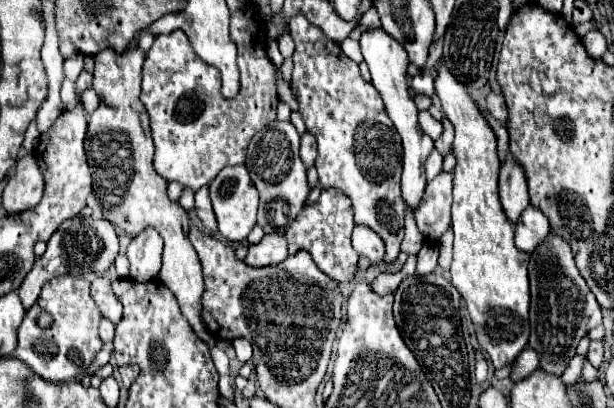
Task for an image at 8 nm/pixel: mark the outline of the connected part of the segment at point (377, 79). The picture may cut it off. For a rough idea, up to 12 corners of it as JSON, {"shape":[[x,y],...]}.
{"shape":[[384,30],[360,38],[372,86],[404,146],[402,198],[416,212],[434,140],[418,126],[406,50]]}

